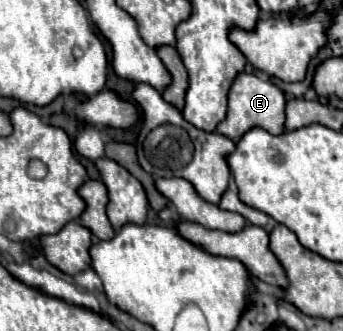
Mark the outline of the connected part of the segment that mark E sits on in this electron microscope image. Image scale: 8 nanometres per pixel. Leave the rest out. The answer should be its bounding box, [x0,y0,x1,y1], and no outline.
[216,73,284,143]

